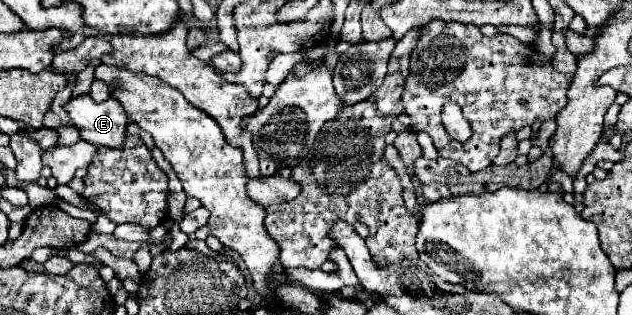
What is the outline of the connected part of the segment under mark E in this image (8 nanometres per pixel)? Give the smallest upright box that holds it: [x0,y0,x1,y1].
[64,93,128,147]

